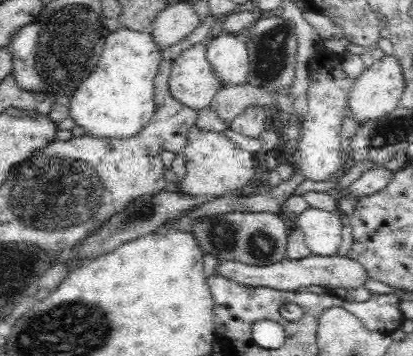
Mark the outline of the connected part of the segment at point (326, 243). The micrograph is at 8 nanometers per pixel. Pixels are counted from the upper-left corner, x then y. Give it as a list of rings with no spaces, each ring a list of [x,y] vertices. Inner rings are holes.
[[[309,207],[297,219],[297,228],[305,235],[312,254],[331,256],[341,244],[341,221],[336,212]]]

